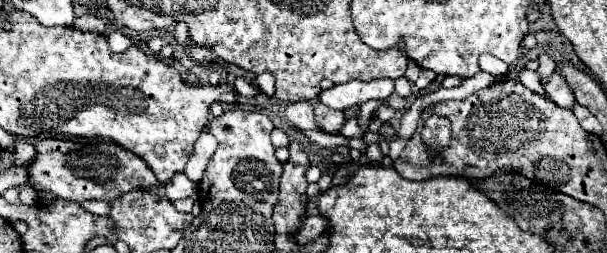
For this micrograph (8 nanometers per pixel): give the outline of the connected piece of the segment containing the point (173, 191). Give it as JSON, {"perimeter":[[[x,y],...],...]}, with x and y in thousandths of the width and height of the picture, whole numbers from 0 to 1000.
{"perimeter":[[[290,688],[283,711],[277,711],[273,727],[270,727],[270,743],[273,743],[273,775],[277,775],[277,791],[280,798],[287,798],[287,791],[303,791],[303,783],[323,783],[323,743],[326,743],[326,727],[323,719],[316,719],[316,711],[310,711],[306,704],[306,688]]]}

